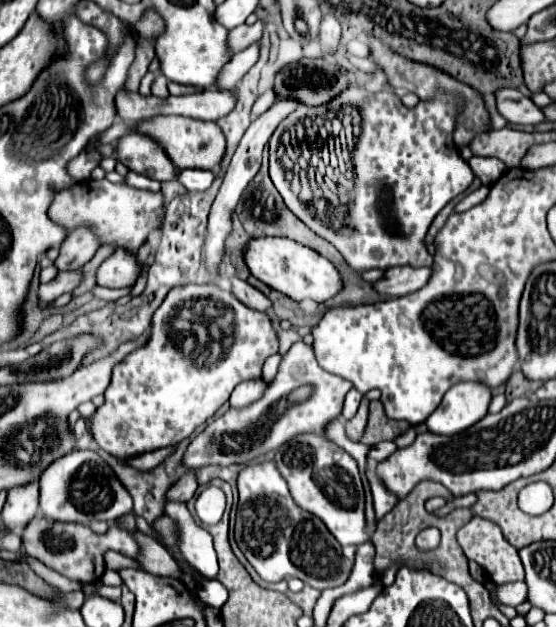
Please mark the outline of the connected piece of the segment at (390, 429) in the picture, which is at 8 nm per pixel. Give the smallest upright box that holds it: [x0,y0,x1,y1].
[361,401,411,447]

